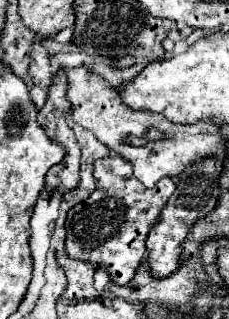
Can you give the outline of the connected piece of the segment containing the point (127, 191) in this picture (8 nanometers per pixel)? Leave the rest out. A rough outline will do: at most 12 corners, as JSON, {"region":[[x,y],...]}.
{"region":[[119,155],[67,213],[67,255],[127,285],[175,185]]}

